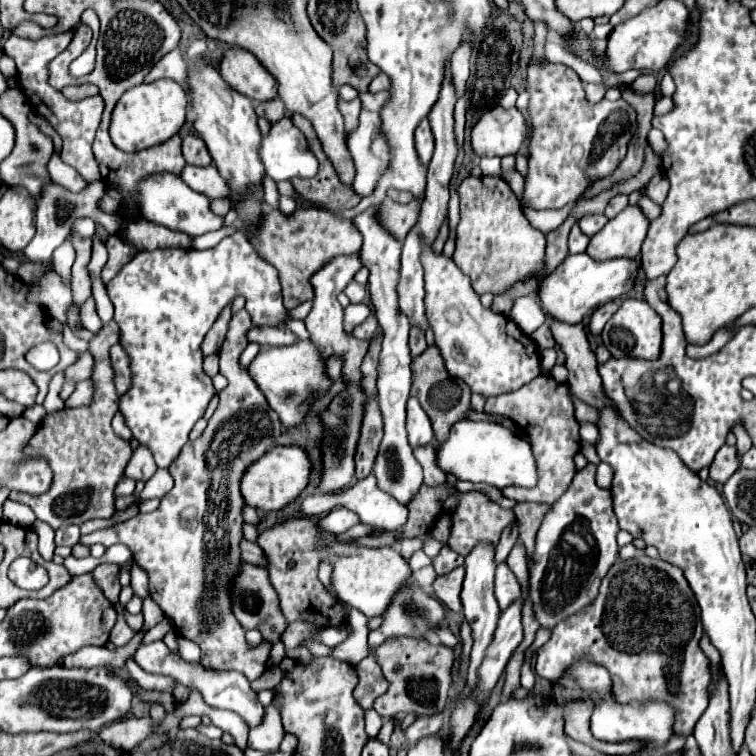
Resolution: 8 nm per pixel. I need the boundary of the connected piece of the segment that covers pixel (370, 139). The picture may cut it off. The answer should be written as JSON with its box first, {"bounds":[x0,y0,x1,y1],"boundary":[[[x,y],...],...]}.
{"bounds":[348,109,388,197],"boundary":[[[366,109],[360,113],[360,125],[356,133],[348,135],[348,151],[356,167],[352,185],[356,193],[368,197],[380,181],[380,173],[384,173],[388,167],[388,145],[380,131],[378,113],[370,113]]]}

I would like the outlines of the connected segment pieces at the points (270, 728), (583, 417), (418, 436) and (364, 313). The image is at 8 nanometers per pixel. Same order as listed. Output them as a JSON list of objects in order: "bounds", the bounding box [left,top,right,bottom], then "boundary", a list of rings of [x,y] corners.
[{"bounds":[247,703,284,751],"boundary":[[[272,703],[266,707],[264,721],[256,729],[250,729],[247,747],[259,751],[278,751],[282,737],[284,737],[284,727],[278,709]]]},{"bounds":[572,397,598,423],"boundary":[[[572,397],[574,399],[574,405],[576,405],[576,419],[580,421],[580,423],[598,423],[598,413],[596,413],[596,409],[590,409],[590,405],[584,405],[584,403],[580,403],[580,401],[576,401],[576,397]]]},{"bounds":[406,397,434,449],"boundary":[[[414,397],[408,399],[406,431],[408,431],[408,443],[412,449],[420,447],[420,445],[428,445],[434,439],[428,415],[424,413],[424,409],[420,409],[420,403]]]},{"bounds":[344,303,370,333],"boundary":[[[360,303],[360,305],[348,305],[344,309],[344,329],[350,333],[356,325],[360,325],[368,315],[370,315],[370,307]]]}]

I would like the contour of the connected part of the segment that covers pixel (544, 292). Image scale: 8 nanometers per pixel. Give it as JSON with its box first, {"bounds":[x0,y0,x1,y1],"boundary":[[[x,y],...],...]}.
{"bounds":[538,253,638,323],"boundary":[[[586,253],[566,257],[552,273],[548,273],[538,287],[538,301],[542,311],[564,323],[582,323],[590,319],[590,315],[608,301],[618,299],[628,293],[634,285],[634,277],[638,271],[638,263],[632,259],[616,259],[616,261],[592,261]]]}

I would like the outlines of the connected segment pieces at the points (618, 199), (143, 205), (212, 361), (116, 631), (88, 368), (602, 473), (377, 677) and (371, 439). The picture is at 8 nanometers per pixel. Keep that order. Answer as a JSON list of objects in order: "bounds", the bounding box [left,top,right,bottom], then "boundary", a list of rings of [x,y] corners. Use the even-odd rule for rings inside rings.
[{"bounds":[604,195,628,219],"boundary":[[[616,195],[616,197],[610,199],[610,203],[608,203],[608,207],[606,207],[604,213],[606,213],[606,217],[614,219],[616,213],[620,213],[626,205],[628,205],[628,197],[626,197],[626,195]]]},{"bounds":[136,173,222,237],"boundary":[[[158,173],[148,179],[142,179],[140,185],[136,185],[136,197],[138,197],[138,209],[144,219],[160,223],[164,227],[182,231],[190,237],[194,235],[204,235],[208,231],[216,231],[222,227],[222,219],[216,217],[210,209],[210,199],[194,189],[190,189],[180,175],[174,173]]]},{"bounds":[203,353,219,378],"boundary":[[[215,353],[215,354],[204,357],[203,370],[211,378],[219,373],[218,354]]]},{"bounds":[110,603,134,647],"boundary":[[[120,603],[116,605],[116,611],[118,611],[118,621],[116,621],[116,625],[114,625],[112,633],[110,633],[110,643],[114,643],[116,647],[122,647],[122,645],[126,645],[134,637],[134,631],[126,625],[124,615],[122,615],[124,607]]]},{"bounds":[64,353,92,381],"boundary":[[[82,353],[82,357],[78,357],[76,363],[64,371],[64,377],[66,381],[84,381],[90,379],[90,373],[92,373],[92,355]]]},{"bounds":[596,463,612,489],"boundary":[[[600,463],[600,465],[598,465],[598,469],[596,469],[596,485],[600,485],[600,487],[606,487],[606,489],[608,489],[608,485],[612,483],[610,479],[612,479],[612,469],[608,469],[608,465]]]},{"bounds":[354,655,388,711],"boundary":[[[368,655],[358,663],[358,685],[354,689],[354,699],[358,705],[362,705],[366,711],[372,709],[374,699],[380,697],[388,689],[388,681],[382,675],[380,665],[376,663],[374,655]]]},{"bounds":[356,399,380,479],"boundary":[[[376,399],[366,405],[362,435],[356,451],[356,479],[364,479],[372,471],[372,461],[376,459],[376,449],[380,445],[380,409],[376,409]]]}]

